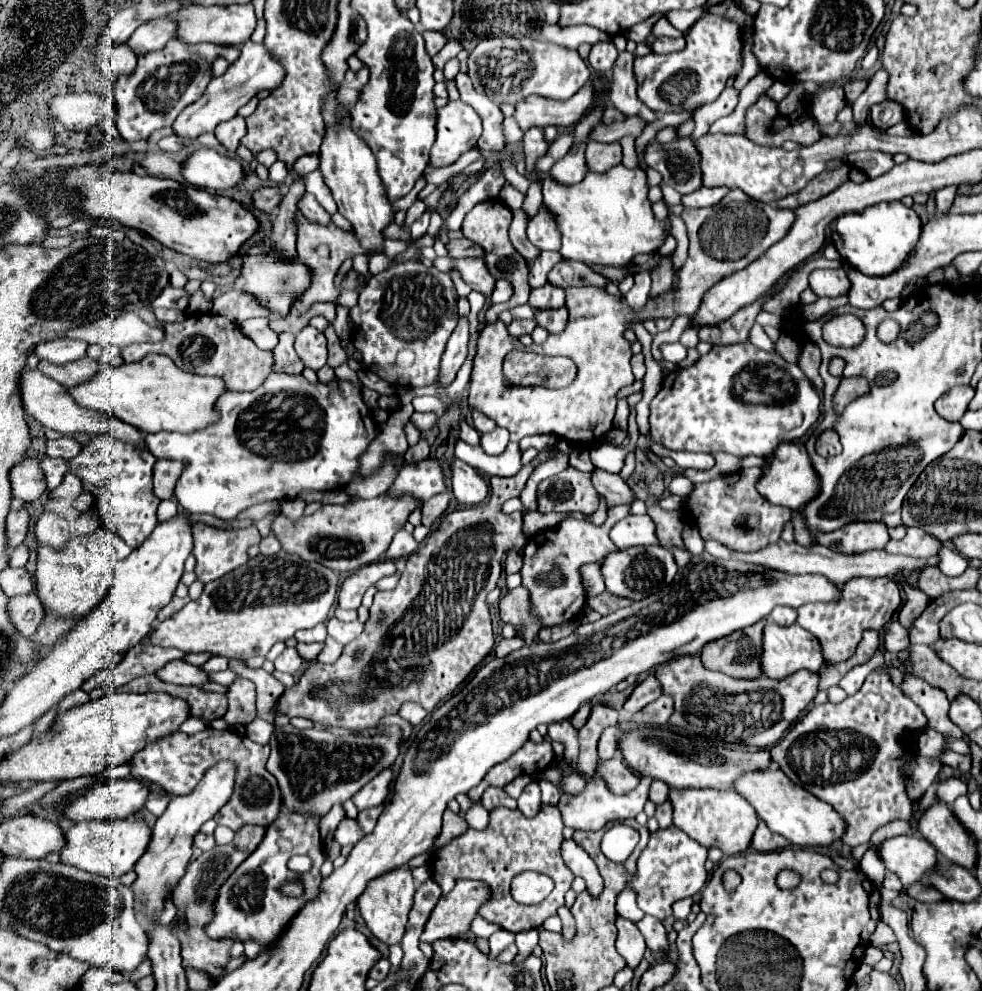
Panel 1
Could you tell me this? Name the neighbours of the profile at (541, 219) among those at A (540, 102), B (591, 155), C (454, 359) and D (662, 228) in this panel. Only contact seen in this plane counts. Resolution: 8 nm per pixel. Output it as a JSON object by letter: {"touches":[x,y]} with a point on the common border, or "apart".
{"A":"apart","B":"apart","C":"apart","D":{"touches":[556,223]}}

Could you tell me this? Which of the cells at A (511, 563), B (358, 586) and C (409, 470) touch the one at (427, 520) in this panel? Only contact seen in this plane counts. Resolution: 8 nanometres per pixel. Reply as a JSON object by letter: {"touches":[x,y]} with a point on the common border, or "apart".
{"A":"apart","B":"apart","C":{"touches":[436,494]}}

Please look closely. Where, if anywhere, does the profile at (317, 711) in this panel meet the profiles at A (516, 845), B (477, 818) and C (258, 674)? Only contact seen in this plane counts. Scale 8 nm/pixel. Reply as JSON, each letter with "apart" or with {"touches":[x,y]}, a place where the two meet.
{"A":"apart","B":"apart","C":{"touches":[276,702]}}

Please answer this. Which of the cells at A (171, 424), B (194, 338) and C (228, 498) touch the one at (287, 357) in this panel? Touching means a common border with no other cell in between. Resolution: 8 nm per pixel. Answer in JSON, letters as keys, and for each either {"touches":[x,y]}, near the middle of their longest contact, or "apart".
{"A":"apart","B":{"touches":[273,361]},"C":{"touches":[286,372]}}

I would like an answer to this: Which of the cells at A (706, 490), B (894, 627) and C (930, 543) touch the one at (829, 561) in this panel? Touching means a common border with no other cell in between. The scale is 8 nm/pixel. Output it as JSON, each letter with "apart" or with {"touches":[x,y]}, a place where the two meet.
{"A":{"touches":[757,549]},"B":"apart","C":{"touches":[908,555]}}

